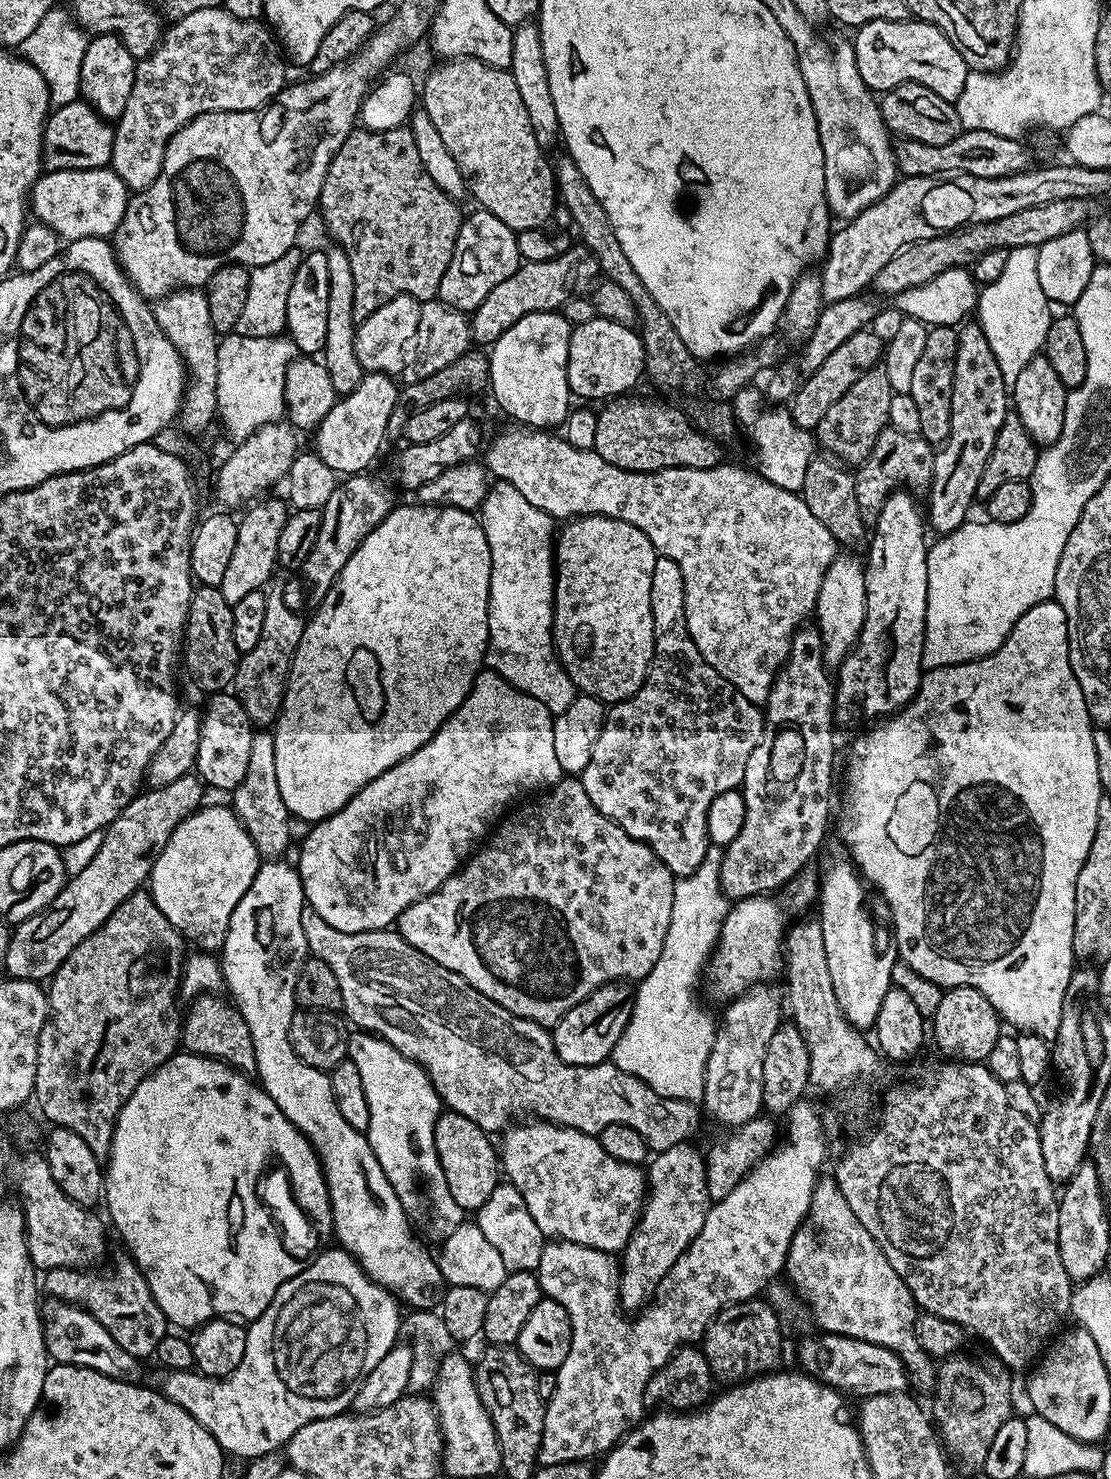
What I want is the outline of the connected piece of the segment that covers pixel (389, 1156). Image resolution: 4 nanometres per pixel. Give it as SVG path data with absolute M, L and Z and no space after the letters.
M363 1030L353 1031L349 1035L347 1059L352 1060L354 1066L358 1066L358 1074L362 1074L366 1103L370 1105L370 1122L366 1135L374 1150L374 1158L382 1162L382 1170L386 1170L386 1178L390 1178L390 1186L394 1186L402 1206L417 1225L425 1224L428 1227L430 1235L443 1238L454 1234L454 1230L458 1230L458 1226L465 1223L466 1212L454 1202L446 1178L443 1177L438 1154L435 1152L434 1128L436 1120L442 1113L442 1101L434 1090L430 1078L419 1064L407 1060L388 1041Z

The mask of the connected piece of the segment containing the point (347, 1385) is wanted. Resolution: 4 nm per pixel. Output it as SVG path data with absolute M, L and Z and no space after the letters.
M328 1246L316 1257L315 1262L306 1266L306 1270L302 1270L302 1274L298 1274L294 1278L282 1282L282 1286L278 1286L278 1294L274 1294L270 1306L266 1306L262 1315L247 1325L247 1330L246 1354L242 1354L242 1362L238 1362L236 1369L228 1376L203 1376L201 1372L195 1370L165 1371L163 1373L164 1381L158 1384L159 1391L164 1393L166 1399L182 1406L182 1410L186 1410L190 1414L190 1418L194 1418L194 1422L198 1422L211 1434L214 1442L218 1442L218 1446L225 1454L229 1457L241 1456L241 1461L244 1462L258 1458L267 1452L283 1449L284 1445L288 1443L288 1439L298 1430L302 1430L302 1426L306 1426L306 1422L347 1413L352 1408L352 1400L358 1394L358 1390L366 1382L366 1374L370 1374L370 1370L374 1370L374 1366L378 1366L378 1362L382 1362L382 1358L386 1358L388 1351L396 1347L398 1343L396 1335L401 1335L402 1332L402 1308L392 1293L381 1284L376 1284L368 1279L368 1275L360 1269L359 1262L349 1252L345 1252L339 1246Z

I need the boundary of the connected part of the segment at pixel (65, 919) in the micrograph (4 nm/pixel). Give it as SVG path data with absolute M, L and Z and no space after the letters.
M192 772L182 775L177 781L170 782L167 786L148 788L138 792L137 796L119 812L118 818L108 824L103 831L102 844L99 846L98 852L94 854L94 858L82 870L73 873L65 881L65 886L59 892L58 897L54 898L54 901L38 914L15 925L9 935L6 958L2 962L3 968L5 967L7 970L5 973L11 979L16 980L44 982L51 979L53 973L60 968L69 954L90 934L96 932L104 924L106 918L117 909L117 906L145 885L152 872L157 854L165 848L170 835L181 821L191 816L203 805L204 792L206 793L204 782Z

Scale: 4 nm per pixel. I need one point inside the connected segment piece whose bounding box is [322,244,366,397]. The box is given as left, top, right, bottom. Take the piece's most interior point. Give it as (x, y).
(345, 372)

